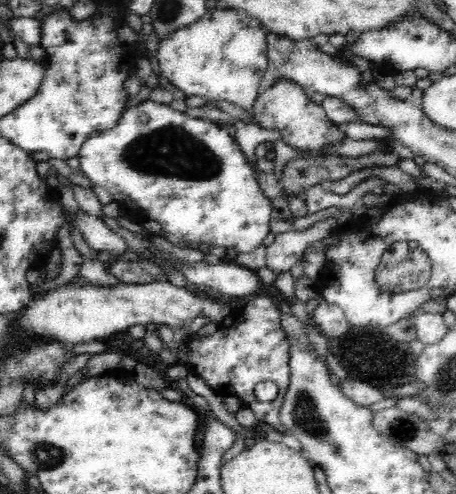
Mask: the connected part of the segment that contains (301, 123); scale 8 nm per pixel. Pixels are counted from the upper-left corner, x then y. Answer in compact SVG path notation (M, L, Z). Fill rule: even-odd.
M277 80L275 86L261 91L251 108L253 124L265 130L277 130L279 138L283 134L283 142L297 146L299 150L315 150L327 144L335 144L343 140L347 134L339 126L327 118L325 109L311 101L305 89L291 81Z

